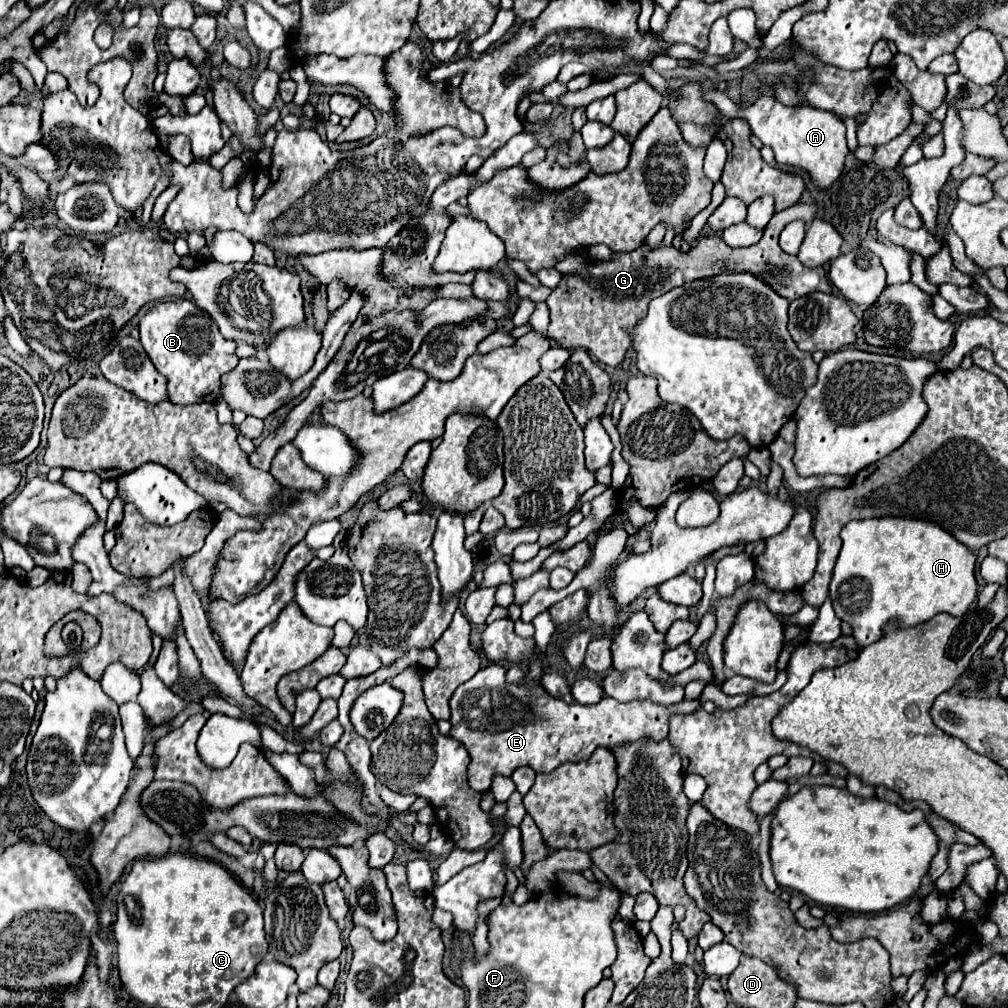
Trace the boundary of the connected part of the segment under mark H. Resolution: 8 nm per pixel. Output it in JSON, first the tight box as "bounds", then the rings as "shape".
{"bounds":[829,518,977,646],"shape":[[[867,518],[851,520],[841,530],[841,552],[833,568],[833,580],[829,584],[829,596],[833,600],[835,614],[853,624],[853,638],[859,646],[869,646],[871,642],[885,636],[885,626],[895,622],[897,626],[917,626],[933,616],[947,612],[951,616],[963,616],[977,598],[975,580],[975,556],[973,552],[959,544],[949,532],[931,524],[927,520],[915,518]]]}

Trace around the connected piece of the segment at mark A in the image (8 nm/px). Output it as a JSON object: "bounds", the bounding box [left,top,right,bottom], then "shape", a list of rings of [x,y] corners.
{"bounds":[741,94,849,190],"shape":[[[761,94],[753,106],[743,110],[741,118],[749,122],[753,134],[765,146],[773,148],[777,164],[791,164],[805,170],[819,190],[831,188],[841,176],[849,148],[845,124],[837,114],[813,106],[783,106],[771,94]]]}

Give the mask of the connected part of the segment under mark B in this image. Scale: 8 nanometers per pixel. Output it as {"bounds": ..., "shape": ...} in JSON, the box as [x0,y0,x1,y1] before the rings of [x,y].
{"bounds":[139,298,239,404],"shape":[[[187,298],[155,304],[139,320],[139,334],[147,356],[159,374],[167,378],[167,398],[173,404],[215,402],[215,396],[219,398],[221,392],[221,376],[231,372],[239,362],[235,354],[237,342],[225,340],[211,316]]]}

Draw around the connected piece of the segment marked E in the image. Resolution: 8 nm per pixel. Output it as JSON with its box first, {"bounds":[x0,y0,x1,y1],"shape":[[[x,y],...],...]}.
{"bounds":[449,652,701,792],"shape":[[[539,652],[529,662],[521,684],[509,684],[505,680],[505,668],[493,664],[479,670],[451,696],[449,736],[459,740],[469,752],[471,762],[467,766],[467,782],[473,790],[487,792],[493,776],[511,776],[519,766],[529,766],[535,772],[551,772],[559,764],[591,758],[599,746],[613,748],[645,736],[663,740],[667,738],[671,714],[689,714],[701,704],[699,698],[683,698],[677,704],[663,706],[649,700],[619,702],[609,696],[603,696],[603,700],[593,706],[577,702],[565,704],[563,700],[549,696],[539,682],[543,658],[545,654]]]}

